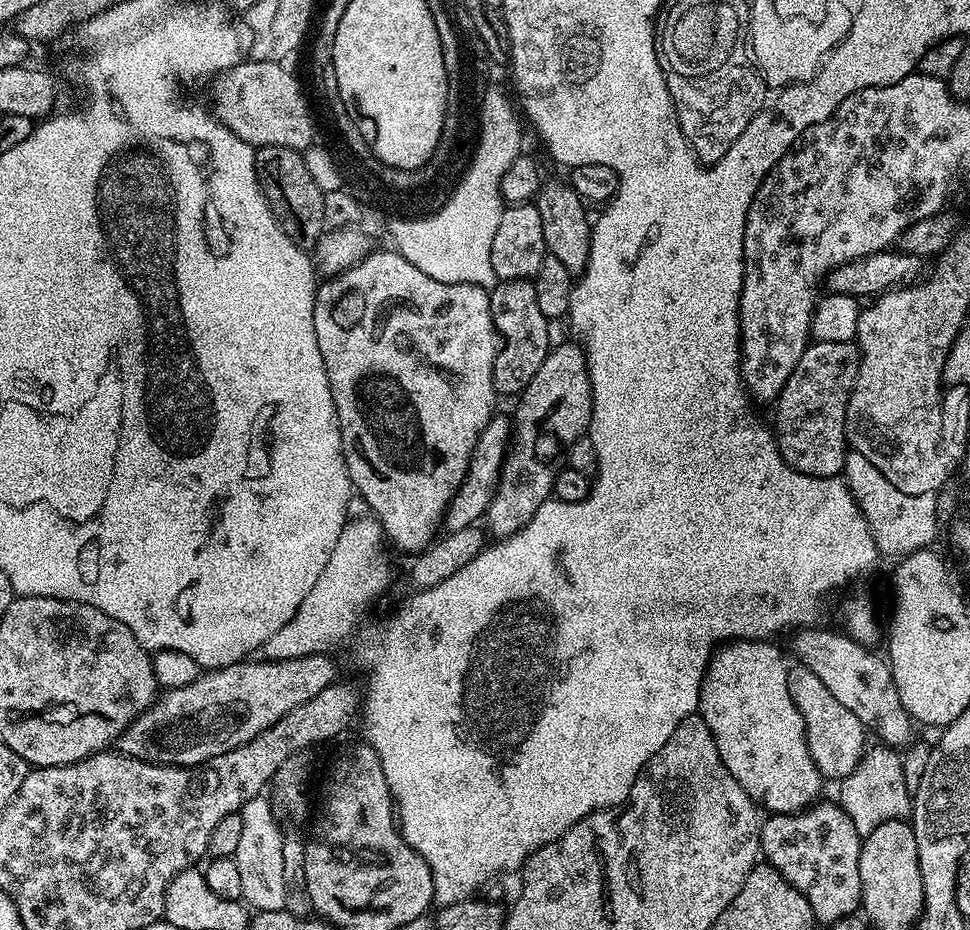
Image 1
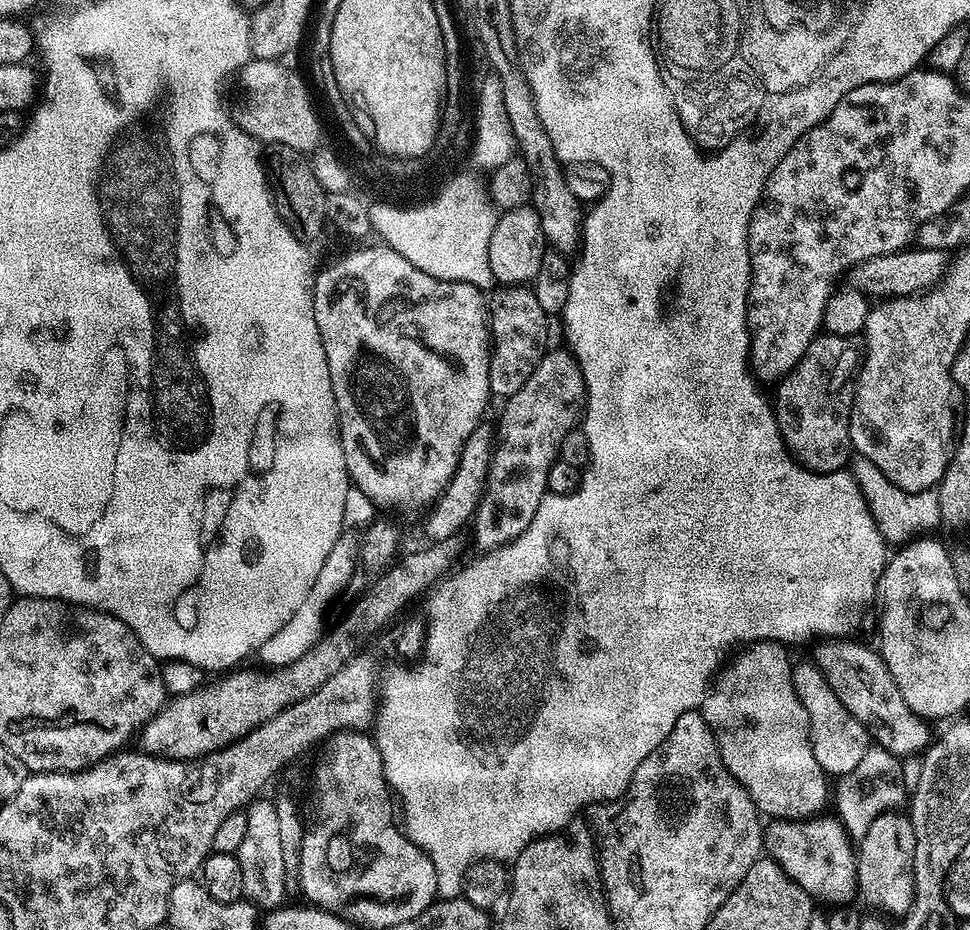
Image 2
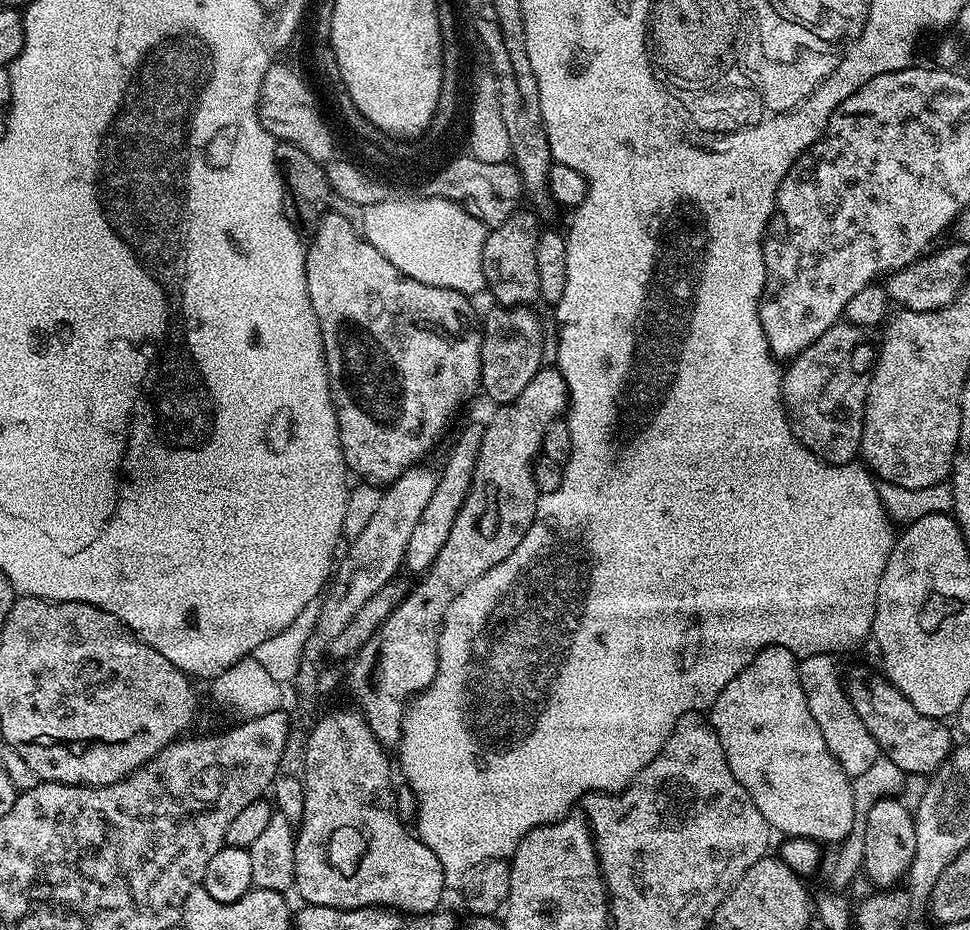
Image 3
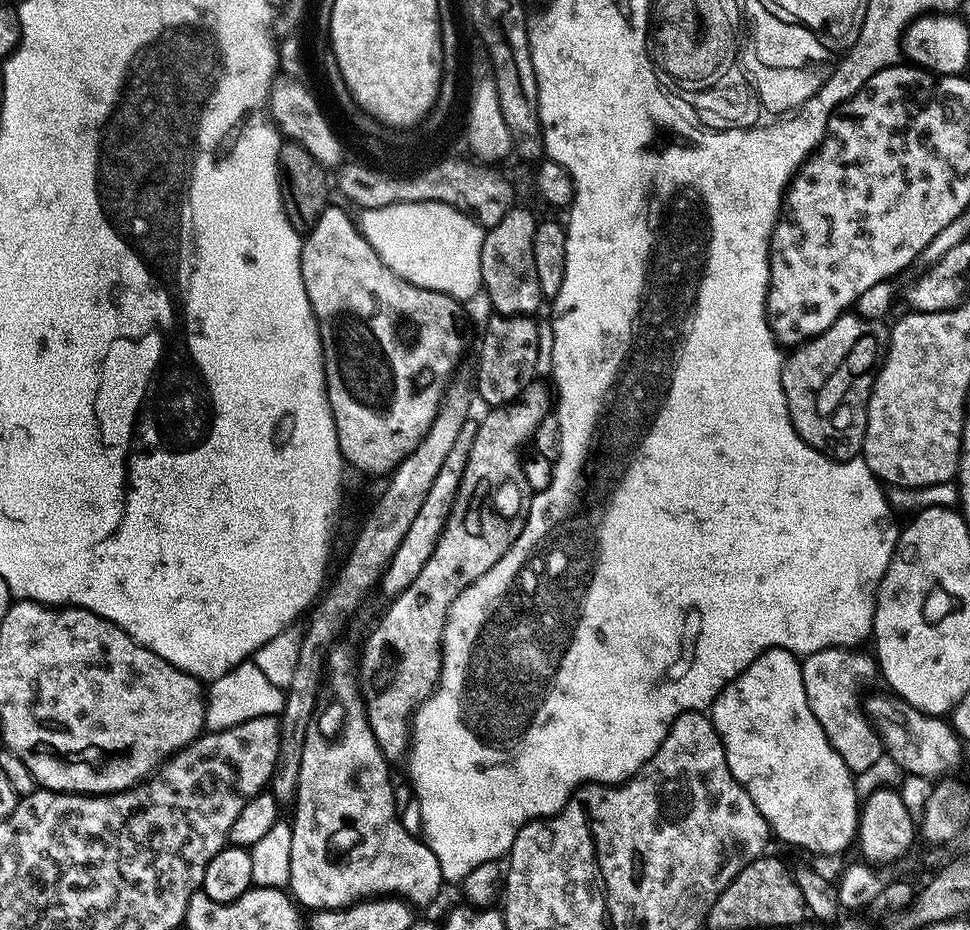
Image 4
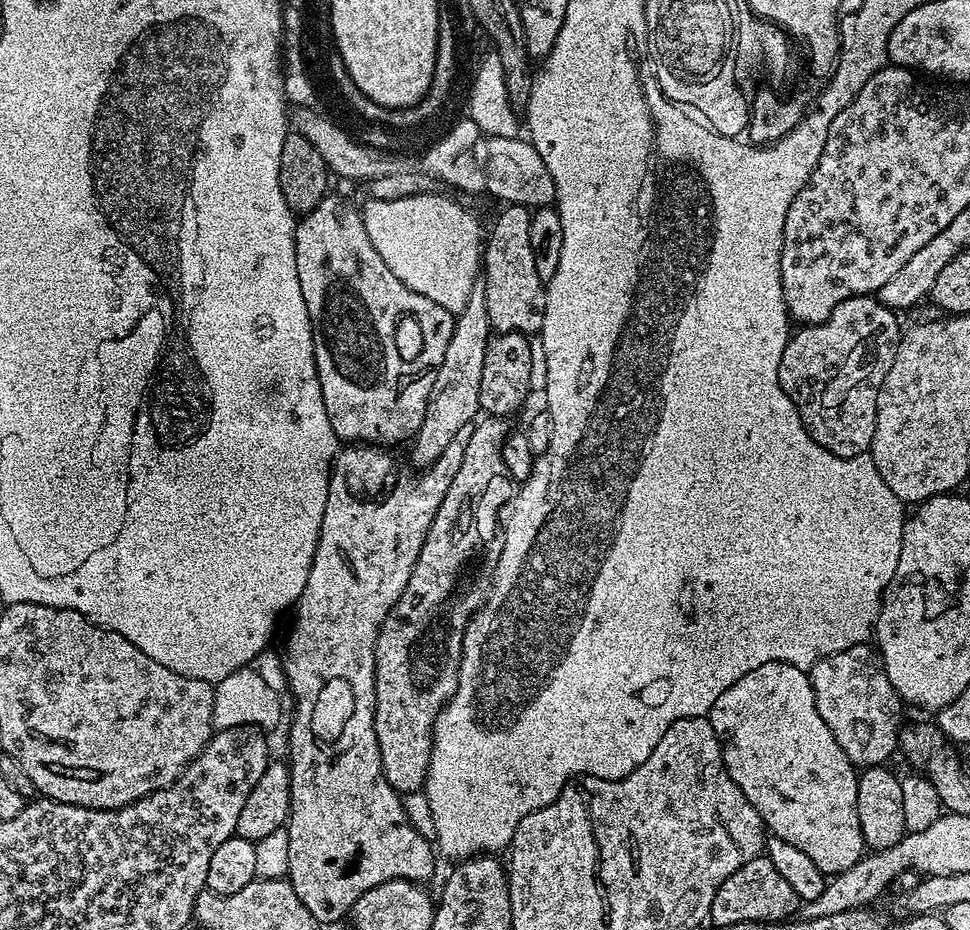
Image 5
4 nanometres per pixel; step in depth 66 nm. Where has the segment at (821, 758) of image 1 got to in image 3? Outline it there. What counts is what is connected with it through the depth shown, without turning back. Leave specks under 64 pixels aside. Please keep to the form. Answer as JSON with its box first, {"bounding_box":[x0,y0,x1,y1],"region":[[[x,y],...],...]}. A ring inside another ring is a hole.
{"bounding_box":[799,652,882,778],"region":[[[823,652],[813,656],[805,656],[799,661],[802,694],[806,694],[806,706],[810,706],[810,714],[814,714],[814,722],[818,722],[818,730],[822,730],[822,738],[826,740],[828,753],[836,759],[838,766],[849,778],[863,774],[882,753],[874,742],[870,730],[858,718],[854,706],[848,697],[845,681],[840,680],[840,668],[836,665],[835,655]]]}

